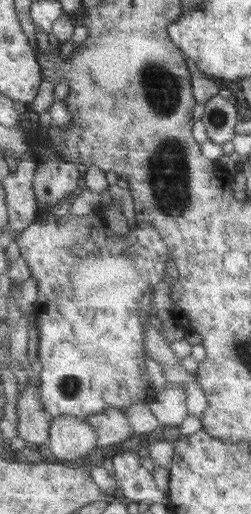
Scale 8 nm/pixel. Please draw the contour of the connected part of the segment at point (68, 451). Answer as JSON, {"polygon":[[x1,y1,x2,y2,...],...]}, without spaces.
{"polygon":[[70,415,52,416,51,447,59,460,73,463,86,458,99,446,98,431,87,419]]}

